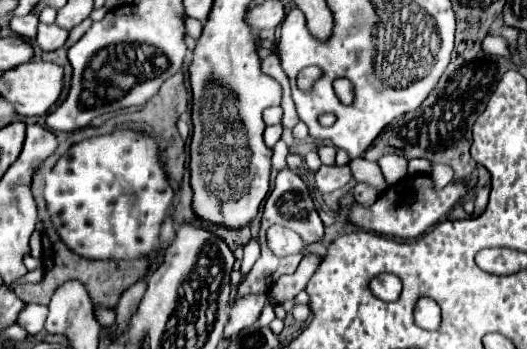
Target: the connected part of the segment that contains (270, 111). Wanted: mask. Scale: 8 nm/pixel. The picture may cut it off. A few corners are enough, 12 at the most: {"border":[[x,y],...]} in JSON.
{"border":[[281,106],[264,110],[263,120],[267,126],[281,123]]}

